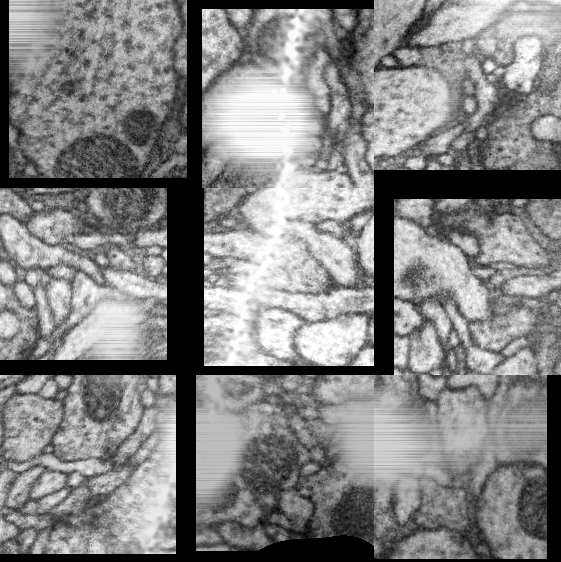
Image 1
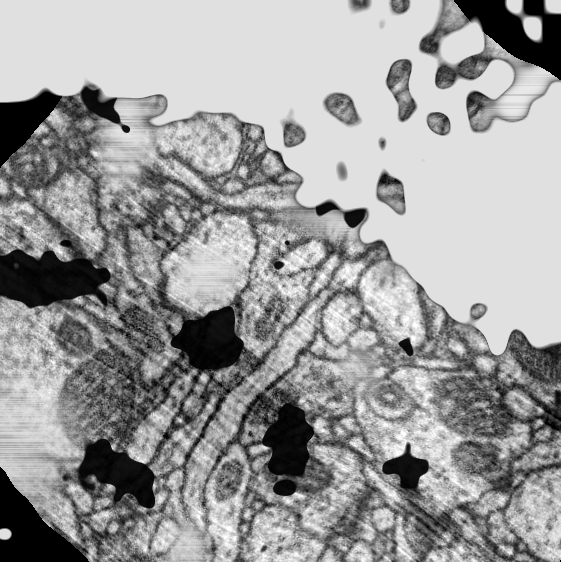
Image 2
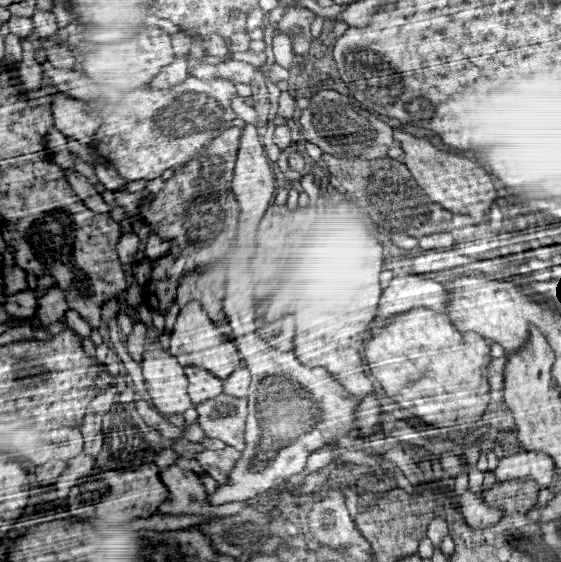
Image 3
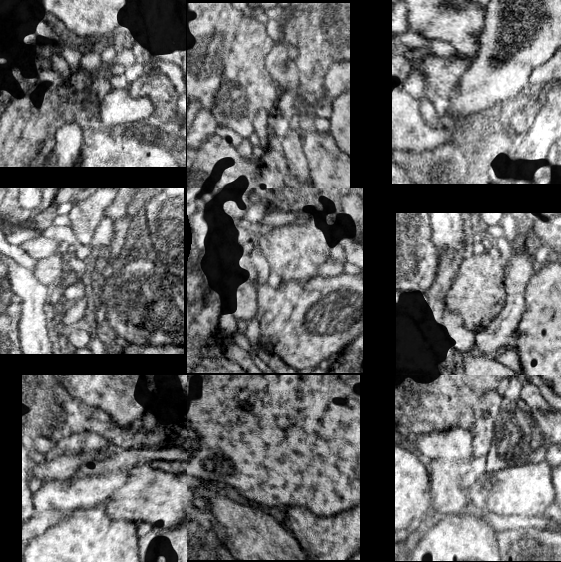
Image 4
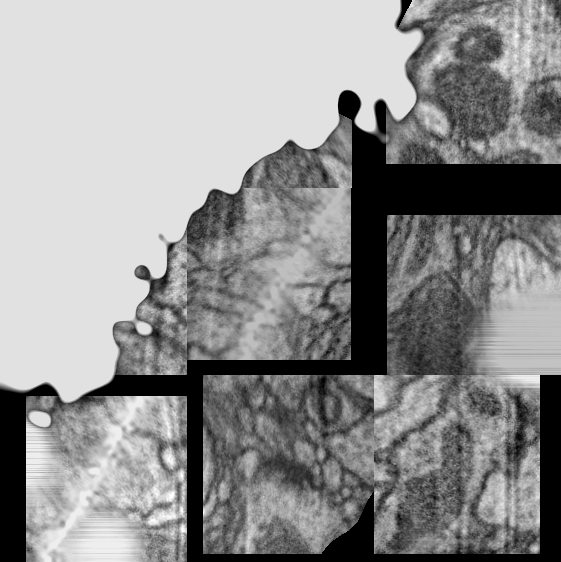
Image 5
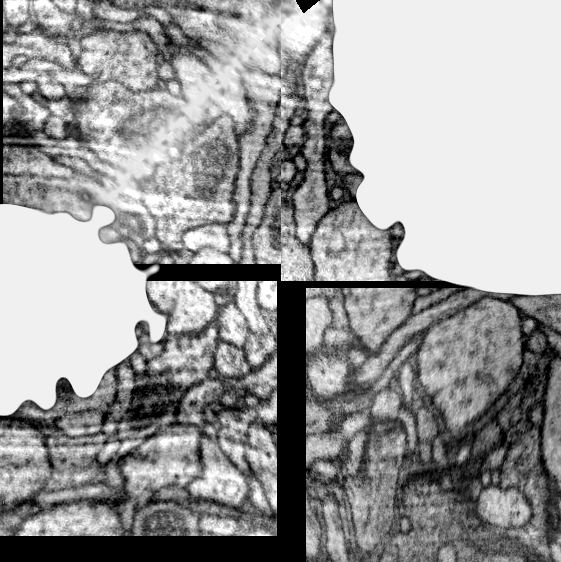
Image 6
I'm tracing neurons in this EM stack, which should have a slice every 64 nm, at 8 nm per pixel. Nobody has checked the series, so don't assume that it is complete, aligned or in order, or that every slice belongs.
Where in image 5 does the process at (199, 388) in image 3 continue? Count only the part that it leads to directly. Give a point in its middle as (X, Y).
(345, 296)

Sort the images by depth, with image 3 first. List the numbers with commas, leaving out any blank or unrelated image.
3, 4, 1, 6, 2, 5

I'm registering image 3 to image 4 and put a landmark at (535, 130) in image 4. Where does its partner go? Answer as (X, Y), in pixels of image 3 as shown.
(331, 499)

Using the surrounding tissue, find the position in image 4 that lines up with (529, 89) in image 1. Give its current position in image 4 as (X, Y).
(108, 114)

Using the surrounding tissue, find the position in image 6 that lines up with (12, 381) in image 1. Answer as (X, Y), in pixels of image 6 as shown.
(171, 26)

